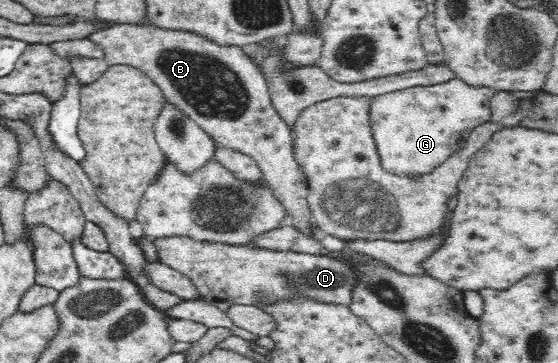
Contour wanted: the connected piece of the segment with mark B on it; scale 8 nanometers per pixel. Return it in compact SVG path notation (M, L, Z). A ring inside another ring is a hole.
M114 24L94 30L88 37L104 50L103 60L110 66L129 65L143 71L162 90L165 101L175 105L200 126L216 145L239 151L251 157L261 169L276 199L292 217L293 226L304 235L318 238L312 232L313 216L307 202L305 177L293 154L293 130L278 115L271 103L269 89L261 69L240 46L225 46L192 31L168 30L152 24Z

